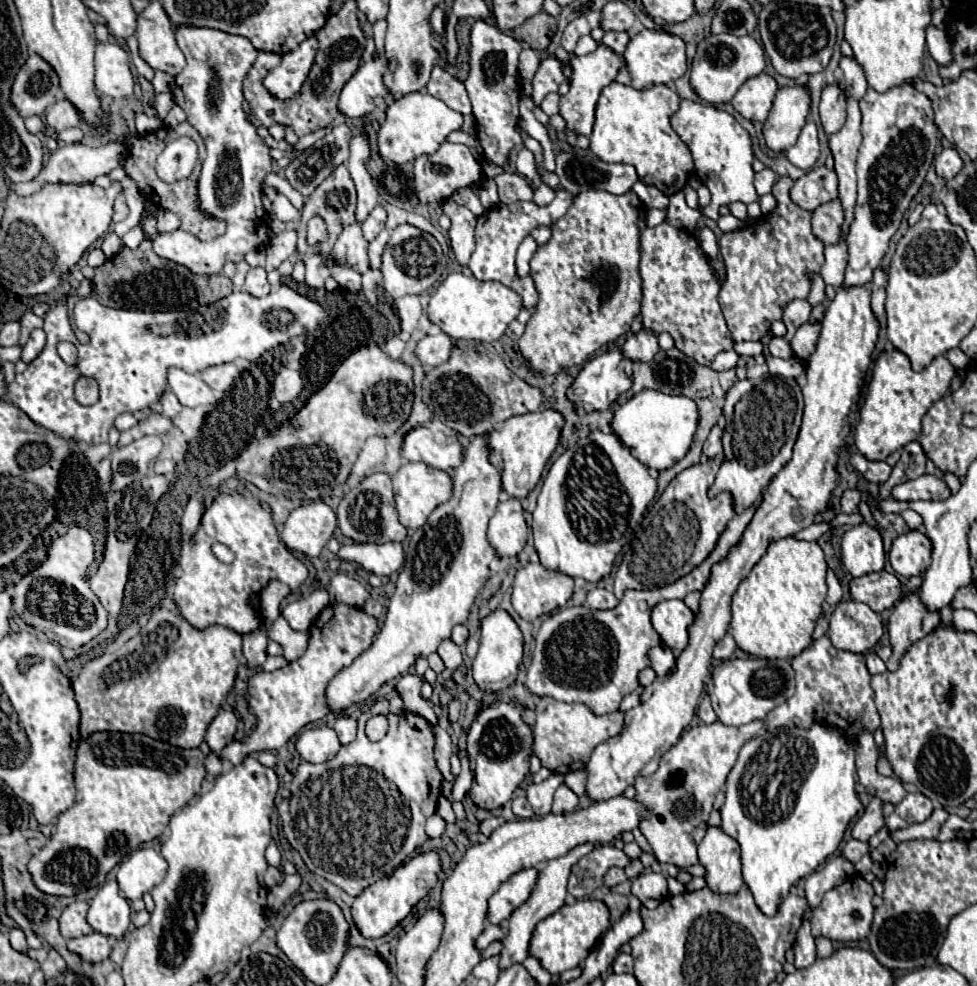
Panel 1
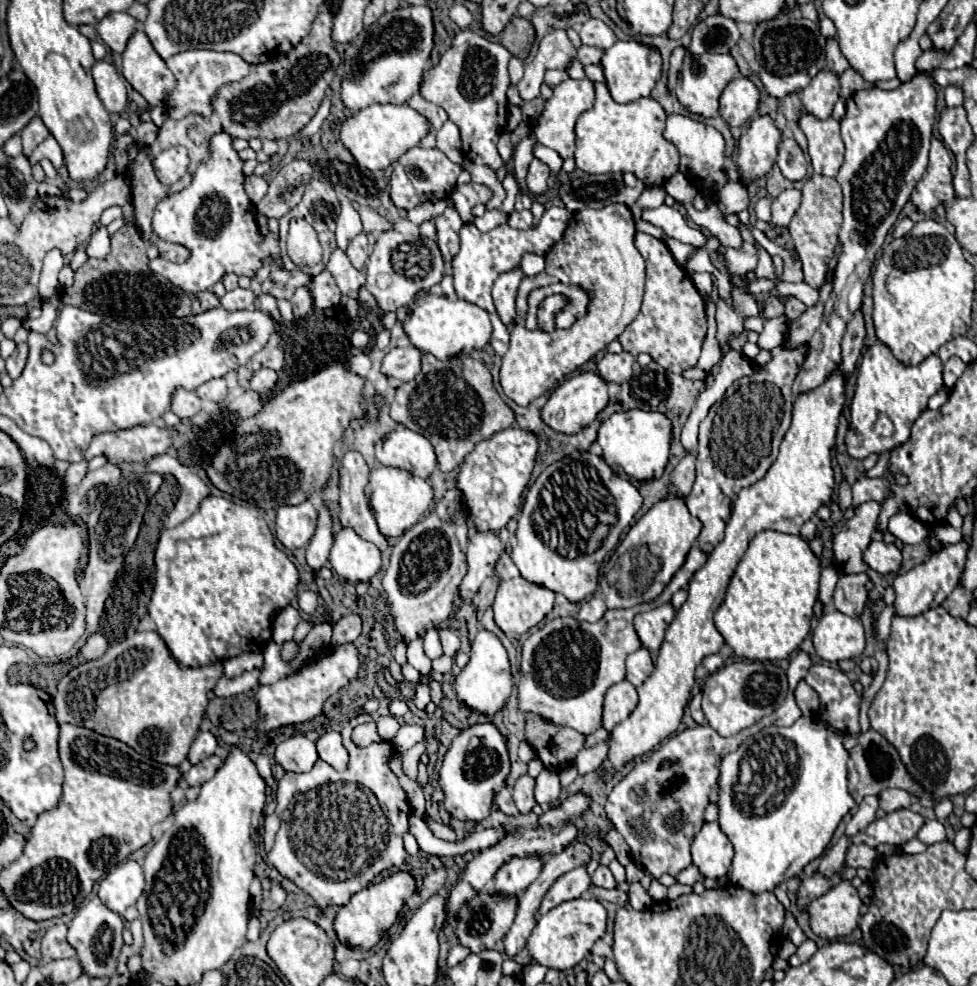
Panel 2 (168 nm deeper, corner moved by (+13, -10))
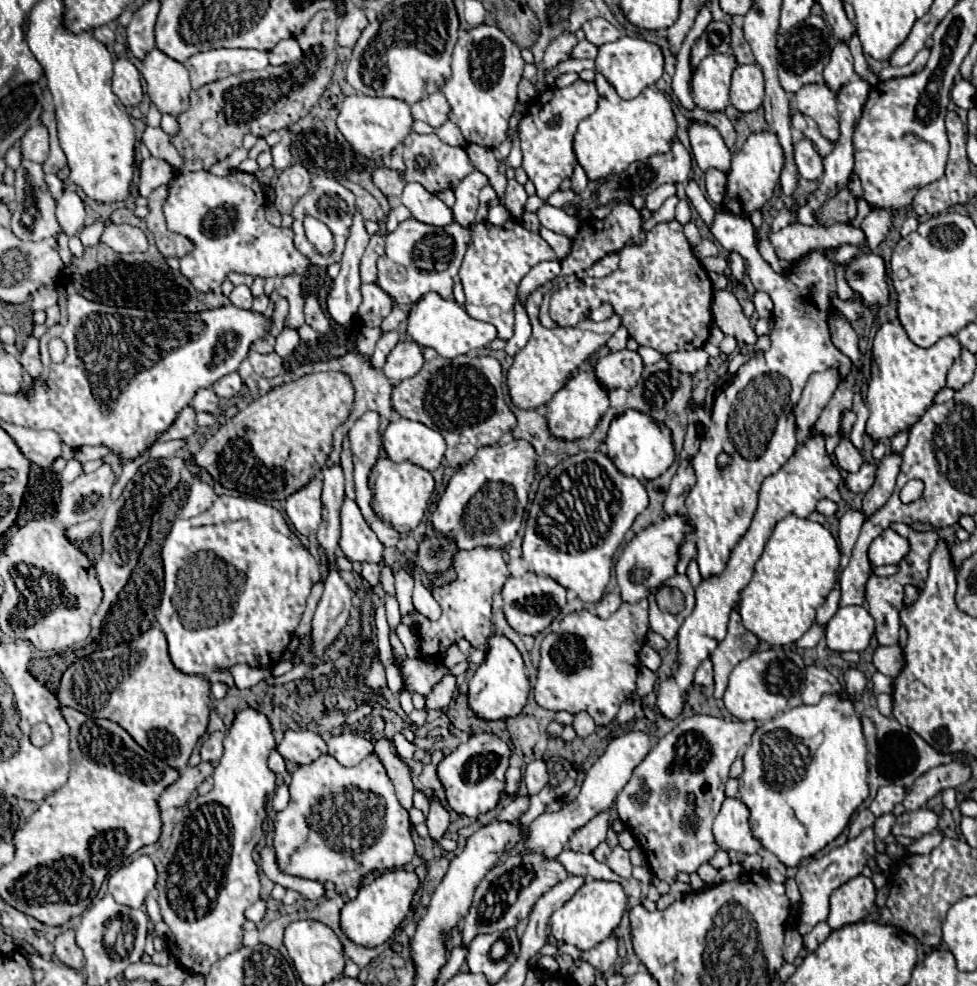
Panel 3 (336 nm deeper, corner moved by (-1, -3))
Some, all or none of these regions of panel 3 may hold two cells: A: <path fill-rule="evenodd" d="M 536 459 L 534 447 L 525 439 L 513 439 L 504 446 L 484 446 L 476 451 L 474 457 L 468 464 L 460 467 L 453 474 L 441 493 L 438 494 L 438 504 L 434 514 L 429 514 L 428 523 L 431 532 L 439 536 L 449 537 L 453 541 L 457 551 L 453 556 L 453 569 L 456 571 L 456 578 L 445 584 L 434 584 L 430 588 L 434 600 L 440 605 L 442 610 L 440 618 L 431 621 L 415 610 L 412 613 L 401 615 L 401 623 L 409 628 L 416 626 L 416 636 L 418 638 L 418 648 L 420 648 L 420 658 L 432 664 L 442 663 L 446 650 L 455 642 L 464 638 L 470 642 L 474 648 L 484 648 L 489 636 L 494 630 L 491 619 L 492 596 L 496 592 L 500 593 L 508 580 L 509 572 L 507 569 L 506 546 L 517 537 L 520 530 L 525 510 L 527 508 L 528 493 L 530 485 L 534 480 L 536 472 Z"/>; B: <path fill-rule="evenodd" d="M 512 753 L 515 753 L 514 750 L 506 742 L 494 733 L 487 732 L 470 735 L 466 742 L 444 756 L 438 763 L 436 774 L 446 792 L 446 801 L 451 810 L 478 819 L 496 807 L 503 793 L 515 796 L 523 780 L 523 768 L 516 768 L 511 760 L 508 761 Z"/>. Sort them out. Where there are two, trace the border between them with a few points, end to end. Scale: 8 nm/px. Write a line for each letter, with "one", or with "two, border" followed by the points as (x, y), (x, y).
A: two, border (457, 551), (459, 549), (468, 550), (479, 546), (496, 547), (504, 551)
B: two, border (510, 762), (504, 774), (505, 792)

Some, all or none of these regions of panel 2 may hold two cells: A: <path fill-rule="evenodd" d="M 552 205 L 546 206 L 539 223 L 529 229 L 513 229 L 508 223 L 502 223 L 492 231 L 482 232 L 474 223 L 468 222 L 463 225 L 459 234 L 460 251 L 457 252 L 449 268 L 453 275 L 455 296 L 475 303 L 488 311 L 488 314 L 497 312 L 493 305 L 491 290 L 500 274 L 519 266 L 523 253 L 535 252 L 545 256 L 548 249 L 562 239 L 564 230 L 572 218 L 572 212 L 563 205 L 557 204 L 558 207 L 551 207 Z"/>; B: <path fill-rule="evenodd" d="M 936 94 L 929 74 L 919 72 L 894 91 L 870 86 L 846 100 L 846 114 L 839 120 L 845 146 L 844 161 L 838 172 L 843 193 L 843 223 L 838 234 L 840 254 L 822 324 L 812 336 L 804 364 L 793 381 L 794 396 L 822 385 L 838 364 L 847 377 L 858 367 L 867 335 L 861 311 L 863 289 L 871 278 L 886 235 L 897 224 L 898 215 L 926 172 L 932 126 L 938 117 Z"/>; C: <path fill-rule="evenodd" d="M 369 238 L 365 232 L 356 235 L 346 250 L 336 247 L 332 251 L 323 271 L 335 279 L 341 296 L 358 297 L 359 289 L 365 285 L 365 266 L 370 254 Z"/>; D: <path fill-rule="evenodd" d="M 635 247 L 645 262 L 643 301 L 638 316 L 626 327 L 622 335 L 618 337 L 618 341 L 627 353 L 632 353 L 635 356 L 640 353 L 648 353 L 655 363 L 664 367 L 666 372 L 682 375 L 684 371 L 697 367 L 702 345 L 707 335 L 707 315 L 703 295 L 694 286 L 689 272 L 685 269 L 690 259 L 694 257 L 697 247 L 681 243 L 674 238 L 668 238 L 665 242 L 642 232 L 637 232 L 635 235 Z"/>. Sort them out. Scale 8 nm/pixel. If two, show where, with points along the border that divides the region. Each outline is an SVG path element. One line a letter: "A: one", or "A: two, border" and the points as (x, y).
A: one
B: two, border (860, 308), (851, 315), (845, 326), (841, 338), (841, 363)
C: two, border (345, 250), (351, 263), (363, 271)
D: two, border (665, 242), (672, 258), (678, 265), (684, 268)

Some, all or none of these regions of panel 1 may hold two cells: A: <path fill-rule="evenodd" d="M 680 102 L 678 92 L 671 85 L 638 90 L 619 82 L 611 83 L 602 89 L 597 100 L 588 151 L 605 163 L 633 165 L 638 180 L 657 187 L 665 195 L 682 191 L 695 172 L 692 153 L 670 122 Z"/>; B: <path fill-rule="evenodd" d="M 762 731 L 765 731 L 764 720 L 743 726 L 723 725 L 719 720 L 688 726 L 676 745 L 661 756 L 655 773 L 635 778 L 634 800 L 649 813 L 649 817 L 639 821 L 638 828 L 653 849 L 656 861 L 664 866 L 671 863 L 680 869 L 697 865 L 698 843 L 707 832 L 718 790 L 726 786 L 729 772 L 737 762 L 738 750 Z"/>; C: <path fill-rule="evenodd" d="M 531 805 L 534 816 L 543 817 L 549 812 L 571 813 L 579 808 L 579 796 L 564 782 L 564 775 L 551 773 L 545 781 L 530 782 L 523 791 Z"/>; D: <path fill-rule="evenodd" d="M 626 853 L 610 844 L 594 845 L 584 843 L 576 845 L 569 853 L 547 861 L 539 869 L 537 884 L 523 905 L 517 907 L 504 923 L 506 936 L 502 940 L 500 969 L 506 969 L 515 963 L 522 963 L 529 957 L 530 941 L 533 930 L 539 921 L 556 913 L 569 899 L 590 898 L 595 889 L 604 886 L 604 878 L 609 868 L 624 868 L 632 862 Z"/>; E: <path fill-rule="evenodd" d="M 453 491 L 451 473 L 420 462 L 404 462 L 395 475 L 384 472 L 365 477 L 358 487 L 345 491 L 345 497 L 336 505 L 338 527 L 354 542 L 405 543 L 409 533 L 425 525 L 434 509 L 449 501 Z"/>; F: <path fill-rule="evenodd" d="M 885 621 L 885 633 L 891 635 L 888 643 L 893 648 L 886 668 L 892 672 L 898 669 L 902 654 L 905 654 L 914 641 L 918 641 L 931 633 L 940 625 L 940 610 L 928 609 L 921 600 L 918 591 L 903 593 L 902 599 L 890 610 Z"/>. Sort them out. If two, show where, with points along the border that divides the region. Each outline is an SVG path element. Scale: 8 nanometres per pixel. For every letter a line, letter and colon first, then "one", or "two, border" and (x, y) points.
A: one
B: one
C: two, border (564, 782), (554, 791), (551, 805), (552, 811)
D: two, border (595, 845), (569, 871), (566, 885), (566, 892), (569, 898)
E: two, border (391, 476), (394, 511), (397, 519), (410, 531)
F: one

